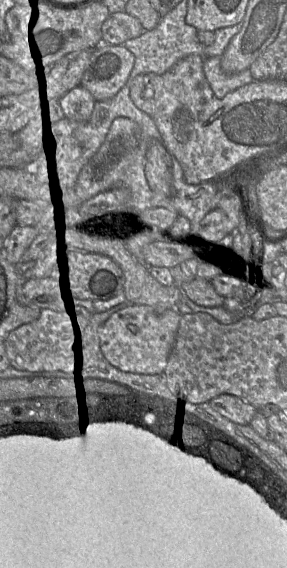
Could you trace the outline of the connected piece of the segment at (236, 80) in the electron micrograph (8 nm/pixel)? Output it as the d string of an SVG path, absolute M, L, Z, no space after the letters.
M221 56L205 57L203 71L213 94L218 99L254 81L249 68L238 73L226 73L223 71Z

